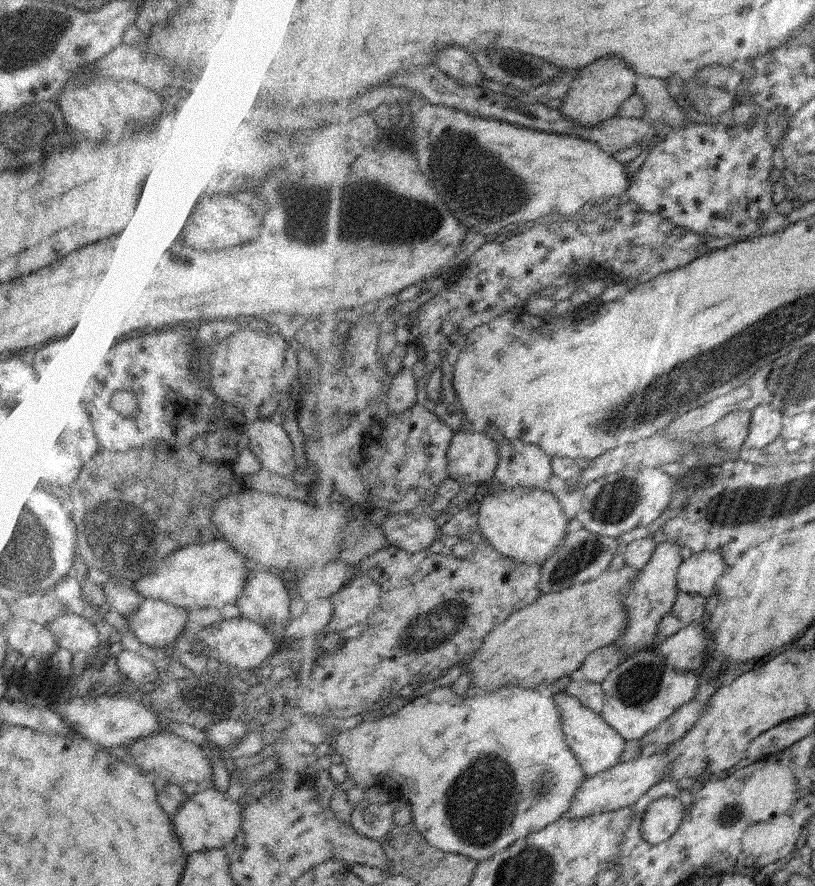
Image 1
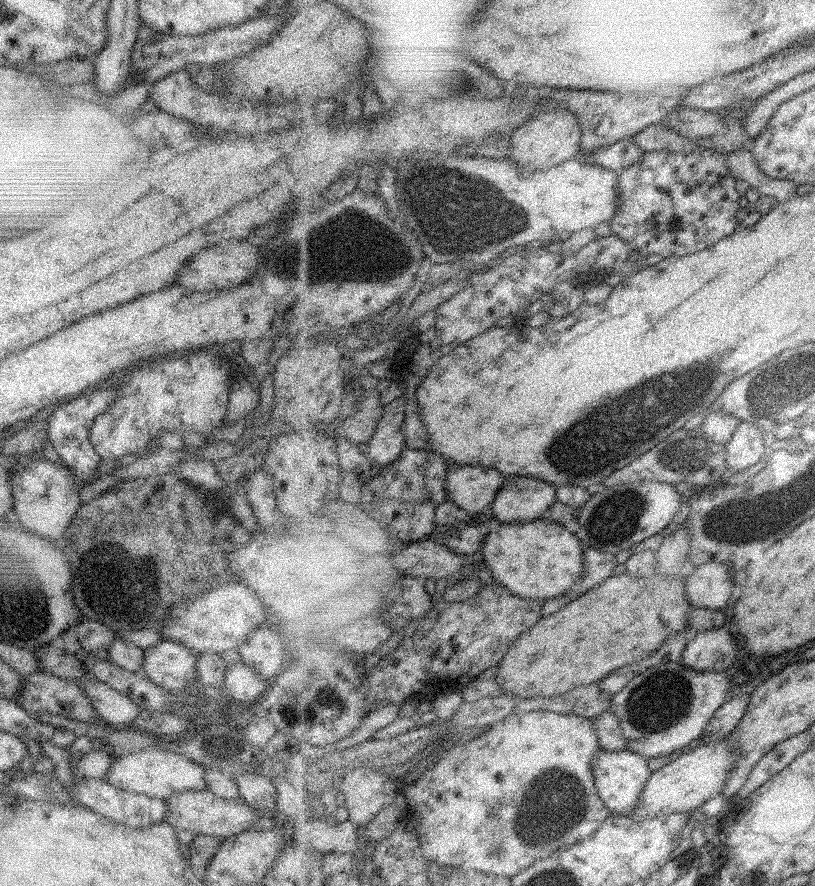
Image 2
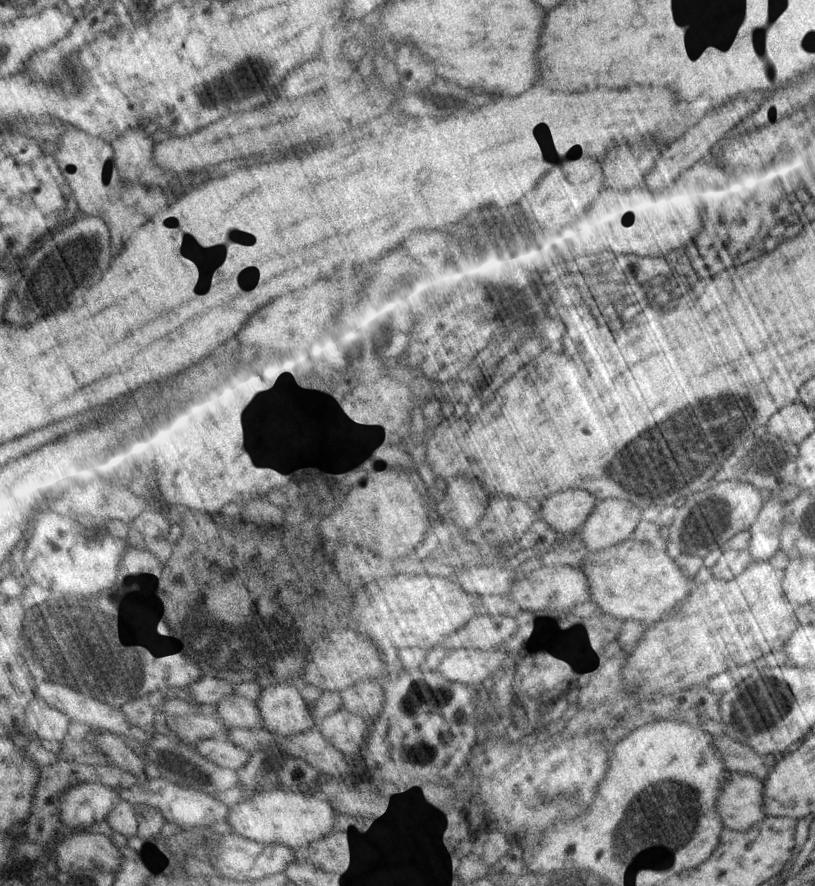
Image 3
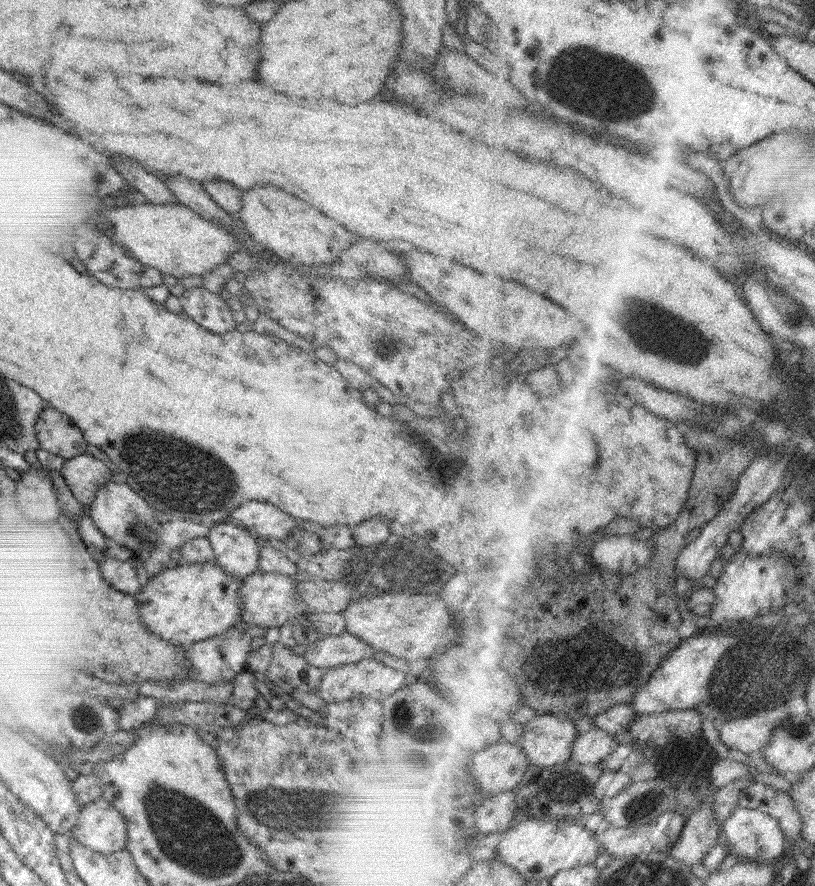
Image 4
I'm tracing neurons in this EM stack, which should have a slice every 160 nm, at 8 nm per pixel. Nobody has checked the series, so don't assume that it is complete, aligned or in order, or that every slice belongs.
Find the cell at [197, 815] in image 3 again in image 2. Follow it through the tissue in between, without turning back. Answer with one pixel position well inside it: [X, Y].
[2, 714]

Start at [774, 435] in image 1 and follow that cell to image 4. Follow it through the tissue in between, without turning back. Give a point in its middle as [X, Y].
[34, 497]

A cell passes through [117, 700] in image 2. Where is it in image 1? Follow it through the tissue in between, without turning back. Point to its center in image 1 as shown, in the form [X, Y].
[73, 633]

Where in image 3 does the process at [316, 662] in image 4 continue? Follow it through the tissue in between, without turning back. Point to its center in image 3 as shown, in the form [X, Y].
[486, 633]

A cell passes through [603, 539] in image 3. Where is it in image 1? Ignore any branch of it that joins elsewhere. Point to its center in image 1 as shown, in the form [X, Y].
[518, 464]

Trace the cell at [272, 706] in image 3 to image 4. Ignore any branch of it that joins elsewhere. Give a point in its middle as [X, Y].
[548, 740]

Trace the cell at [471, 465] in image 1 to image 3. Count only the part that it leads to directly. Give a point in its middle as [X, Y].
[567, 512]

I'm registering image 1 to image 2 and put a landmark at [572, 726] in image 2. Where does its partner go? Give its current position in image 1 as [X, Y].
[568, 702]

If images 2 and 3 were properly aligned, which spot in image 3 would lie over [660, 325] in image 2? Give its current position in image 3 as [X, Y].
[724, 334]

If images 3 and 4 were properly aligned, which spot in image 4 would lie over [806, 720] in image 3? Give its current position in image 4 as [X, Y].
[50, 739]

